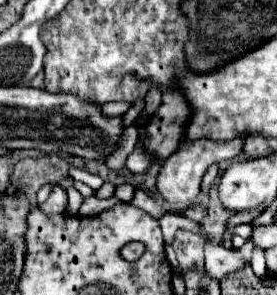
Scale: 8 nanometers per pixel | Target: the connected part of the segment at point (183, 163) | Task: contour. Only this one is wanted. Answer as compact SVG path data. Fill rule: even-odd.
M234 138L230 142L210 142L210 140L196 140L188 142L186 146L178 148L160 168L160 174L156 178L156 190L158 194L170 204L170 208L188 208L196 204L196 198L200 194L200 182L206 174L208 166L218 164L220 160L232 160L242 152L244 138Z

